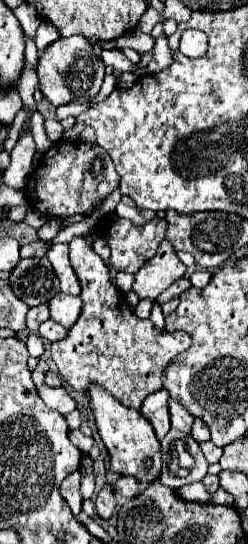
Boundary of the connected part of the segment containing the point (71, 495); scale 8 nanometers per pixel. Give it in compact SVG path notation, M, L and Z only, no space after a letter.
M74 471L60 485L60 495L64 497L74 515L78 515L82 509L82 495L78 489L80 489L80 471Z

